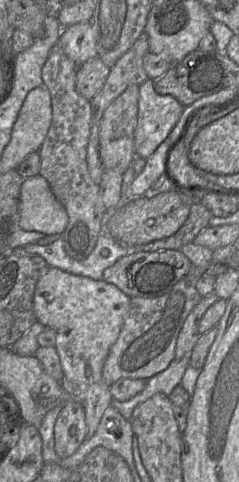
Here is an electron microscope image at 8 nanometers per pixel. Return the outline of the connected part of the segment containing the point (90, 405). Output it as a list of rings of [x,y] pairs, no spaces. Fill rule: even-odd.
[[[55,267],[48,269],[38,280],[35,288],[34,313],[38,322],[56,332],[55,348],[59,353],[65,378],[75,386],[74,399],[80,401],[85,409],[87,439],[96,433],[104,412],[111,406],[114,399],[110,392],[110,386],[103,380],[103,367],[111,347],[119,337],[130,302],[131,297],[114,284],[74,275]]]

